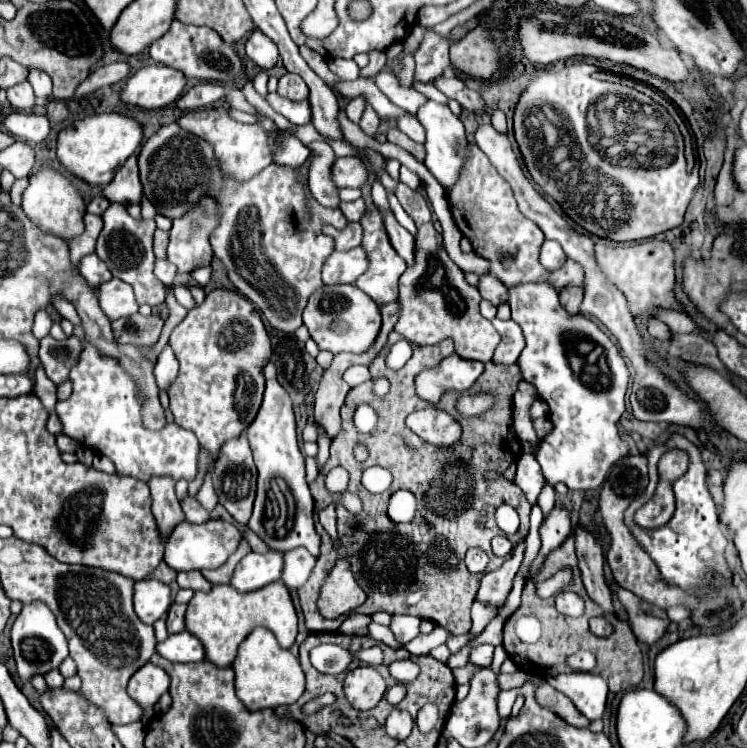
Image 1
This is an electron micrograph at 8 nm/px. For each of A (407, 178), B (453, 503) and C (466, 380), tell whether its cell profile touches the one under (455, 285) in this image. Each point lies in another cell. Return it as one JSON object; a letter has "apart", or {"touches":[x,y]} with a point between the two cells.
{"A":{"touches":[407,186]},"B":{"touches":[437,343]},"C":{"touches":[468,358]}}

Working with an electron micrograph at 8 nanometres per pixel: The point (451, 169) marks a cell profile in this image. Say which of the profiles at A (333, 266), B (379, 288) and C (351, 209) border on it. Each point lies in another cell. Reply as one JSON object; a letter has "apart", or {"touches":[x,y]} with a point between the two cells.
{"A":"apart","B":"apart","C":"apart"}

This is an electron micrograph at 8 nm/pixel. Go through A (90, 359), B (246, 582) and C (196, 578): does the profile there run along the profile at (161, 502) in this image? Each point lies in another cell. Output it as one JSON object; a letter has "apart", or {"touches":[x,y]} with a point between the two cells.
{"A":{"touches":[162,474]},"B":"apart","C":"apart"}

